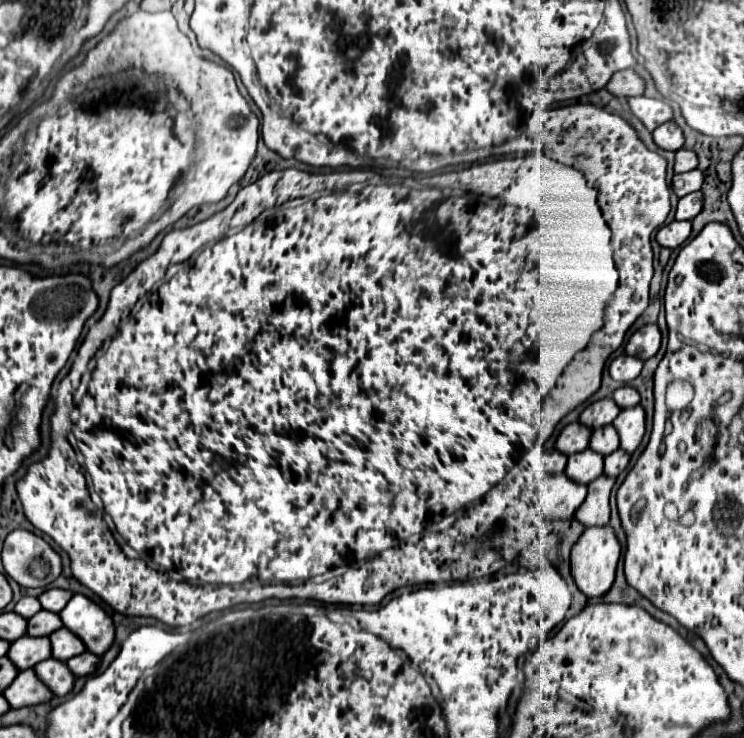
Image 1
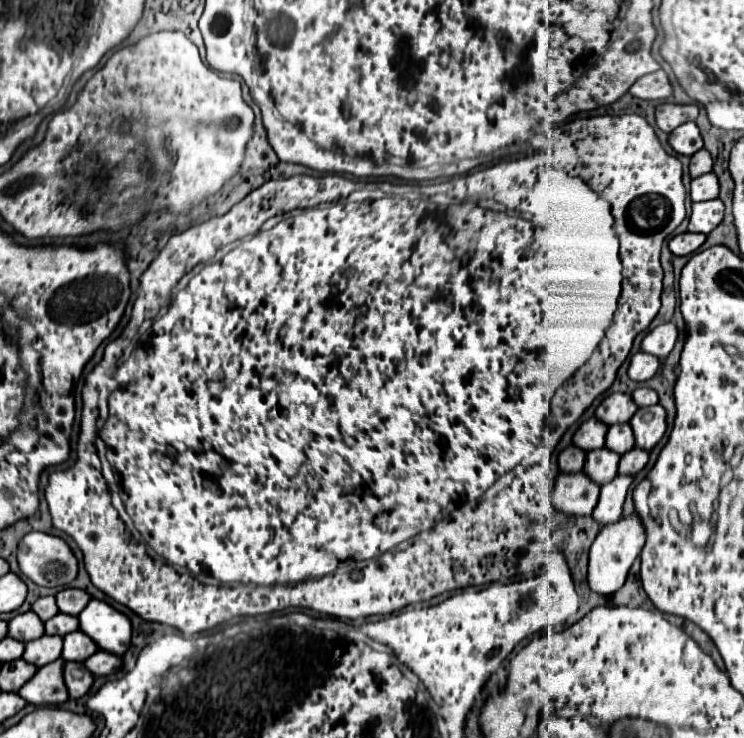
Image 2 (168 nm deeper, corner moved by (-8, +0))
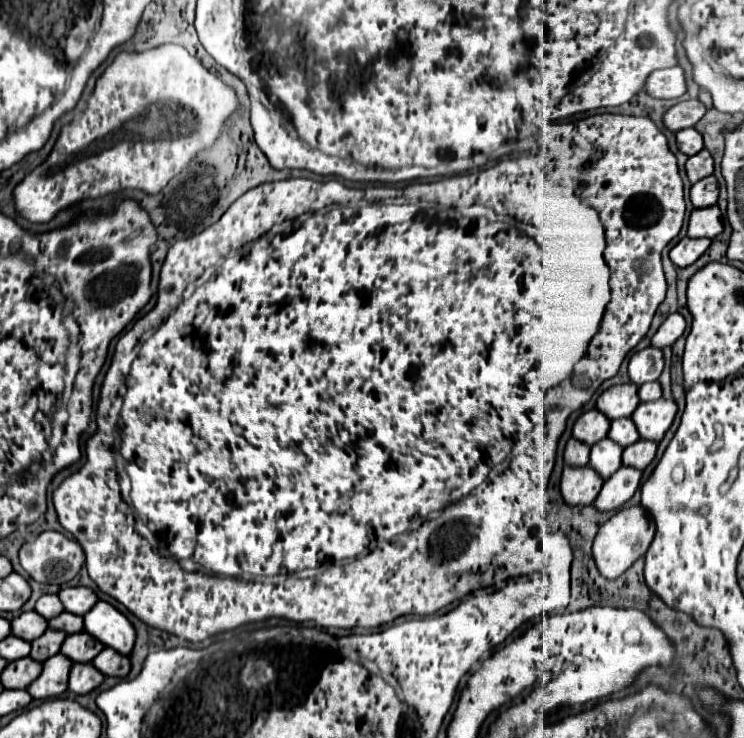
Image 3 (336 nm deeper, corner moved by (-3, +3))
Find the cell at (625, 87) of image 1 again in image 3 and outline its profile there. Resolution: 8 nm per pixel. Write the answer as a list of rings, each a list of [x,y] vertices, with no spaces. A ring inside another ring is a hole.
[[[665,68],[663,72],[653,72],[643,90],[653,98],[679,98],[685,94],[685,78],[681,68]]]

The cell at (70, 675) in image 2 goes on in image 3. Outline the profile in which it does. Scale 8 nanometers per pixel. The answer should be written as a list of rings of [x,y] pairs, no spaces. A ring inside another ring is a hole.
[[[73,664],[69,672],[69,690],[75,694],[87,694],[103,682],[103,674],[93,664]]]

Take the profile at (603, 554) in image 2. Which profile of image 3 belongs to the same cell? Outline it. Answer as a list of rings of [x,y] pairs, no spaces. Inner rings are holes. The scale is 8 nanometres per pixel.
[[[627,506],[621,508],[617,514],[613,514],[597,532],[593,542],[593,558],[597,564],[597,570],[603,578],[615,580],[619,578],[637,558],[641,558],[655,534],[655,524],[649,512],[643,506]]]

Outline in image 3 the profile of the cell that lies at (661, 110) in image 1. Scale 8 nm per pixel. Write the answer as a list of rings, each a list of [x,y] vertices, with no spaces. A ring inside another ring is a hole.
[[[683,100],[673,104],[665,114],[663,114],[663,124],[671,130],[683,130],[689,126],[695,126],[705,114],[705,106],[699,100]]]

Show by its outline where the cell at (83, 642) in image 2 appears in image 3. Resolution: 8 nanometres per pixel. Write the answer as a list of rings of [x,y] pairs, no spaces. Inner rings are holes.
[[[87,632],[69,634],[61,646],[61,654],[73,662],[91,662],[105,646]]]

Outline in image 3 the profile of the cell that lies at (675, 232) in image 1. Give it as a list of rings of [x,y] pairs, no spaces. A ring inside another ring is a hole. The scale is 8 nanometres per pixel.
[[[683,238],[671,248],[669,252],[671,262],[679,268],[685,268],[693,264],[709,248],[709,244],[711,244],[709,238]]]

